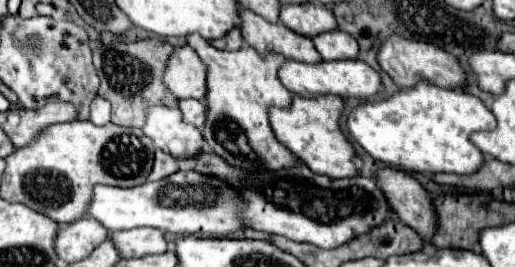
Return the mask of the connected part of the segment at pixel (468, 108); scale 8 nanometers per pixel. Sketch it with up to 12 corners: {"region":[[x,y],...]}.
{"region":[[428,80],[346,120],[376,160],[472,174],[496,118]]}

